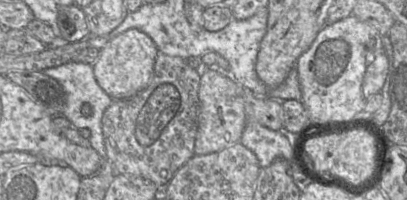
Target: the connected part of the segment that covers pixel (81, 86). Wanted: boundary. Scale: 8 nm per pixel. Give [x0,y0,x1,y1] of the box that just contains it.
[43,61,114,160]

